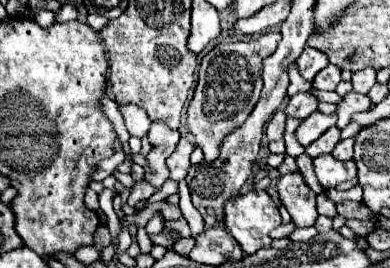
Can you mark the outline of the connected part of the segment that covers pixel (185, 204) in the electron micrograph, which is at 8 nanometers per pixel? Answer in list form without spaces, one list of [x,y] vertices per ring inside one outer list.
[[[185,180],[179,182],[179,198],[181,198],[179,208],[181,208],[185,220],[187,220],[189,228],[191,228],[191,238],[197,238],[197,234],[205,228],[205,220],[197,212],[197,208],[193,206],[193,202],[191,202],[191,190],[189,190],[189,186],[187,186]]]

